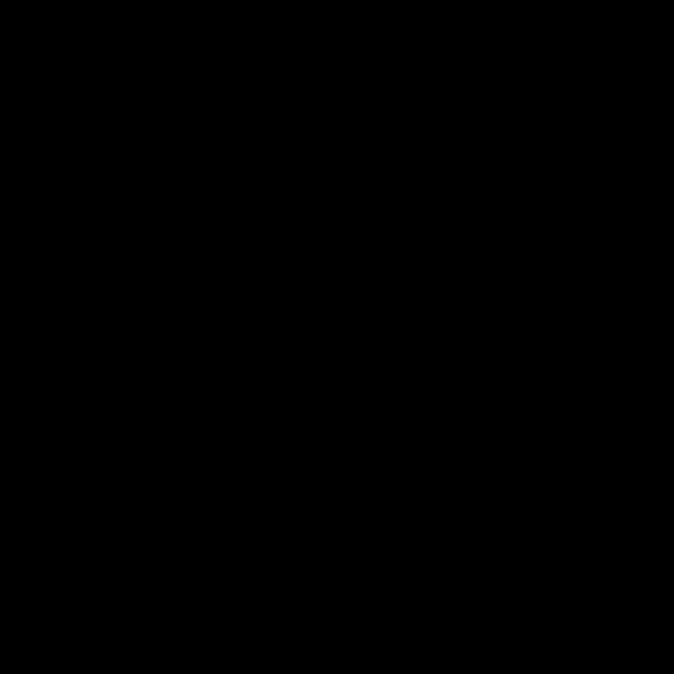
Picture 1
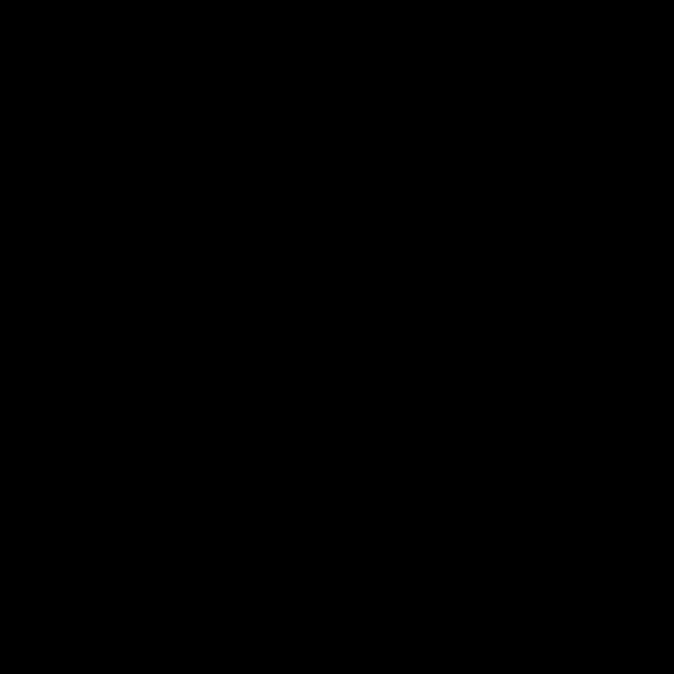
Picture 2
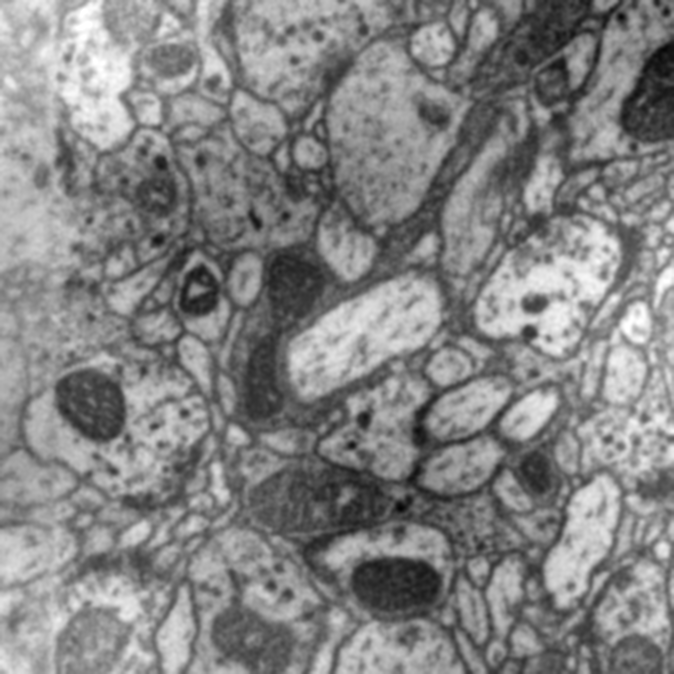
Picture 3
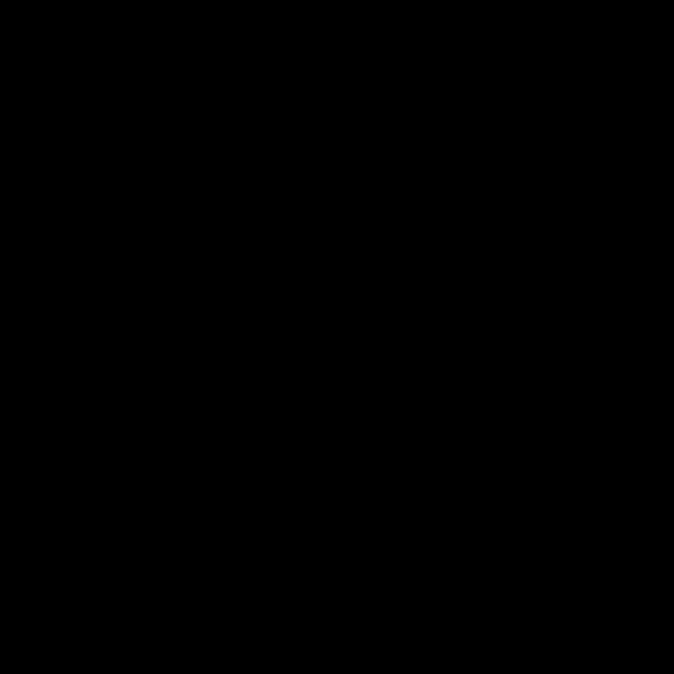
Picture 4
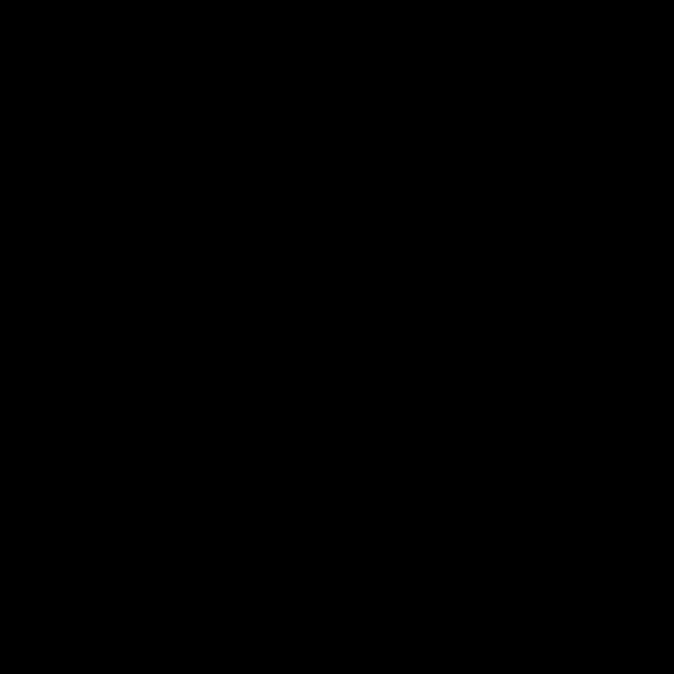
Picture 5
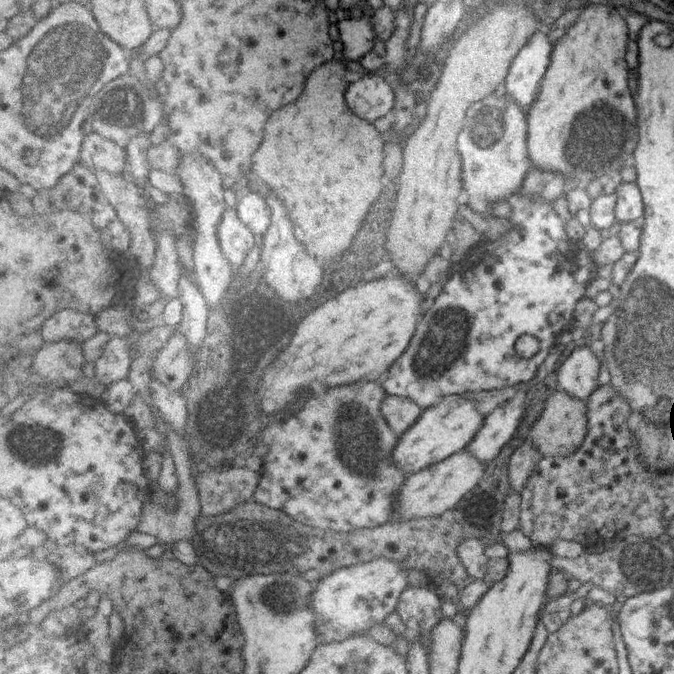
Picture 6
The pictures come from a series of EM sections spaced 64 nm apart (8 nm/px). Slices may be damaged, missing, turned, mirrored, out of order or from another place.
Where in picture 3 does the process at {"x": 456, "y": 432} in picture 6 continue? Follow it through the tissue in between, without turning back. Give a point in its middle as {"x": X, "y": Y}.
{"x": 457, "y": 415}

